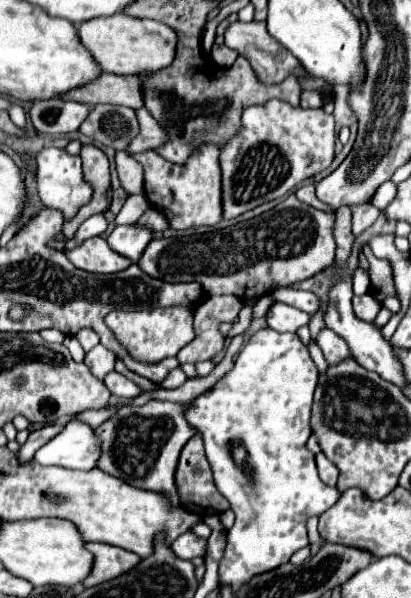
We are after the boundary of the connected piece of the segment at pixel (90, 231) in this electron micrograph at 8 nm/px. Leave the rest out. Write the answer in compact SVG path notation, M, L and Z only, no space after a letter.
M93 215L93 217L89 217L87 221L81 223L81 227L79 227L75 239L77 239L77 241L85 241L85 239L89 239L89 237L107 233L107 229L109 229L107 219L105 219L103 215Z

